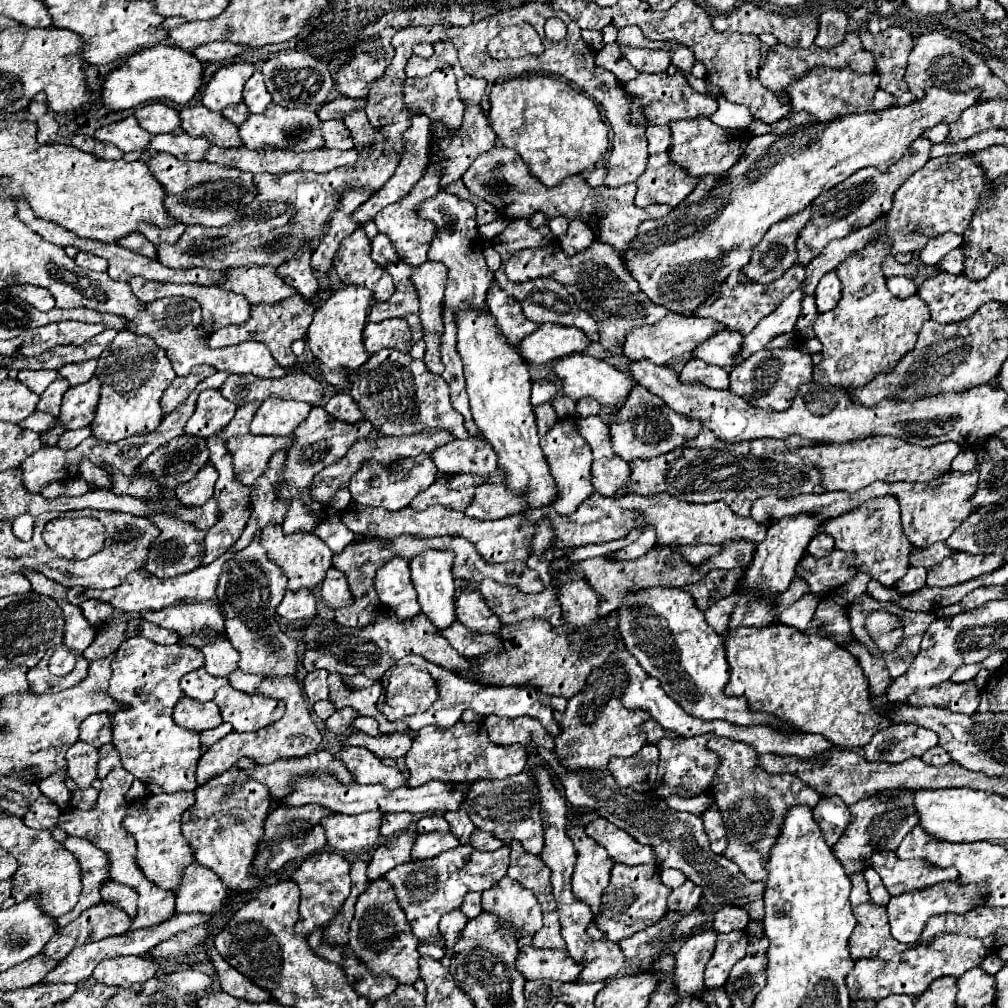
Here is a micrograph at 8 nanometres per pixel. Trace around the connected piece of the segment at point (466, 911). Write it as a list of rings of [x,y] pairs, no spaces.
[[[472,892],[464,898],[464,904],[462,904],[462,914],[468,916],[468,920],[476,918],[480,912],[482,912],[482,902],[480,902],[480,892]]]

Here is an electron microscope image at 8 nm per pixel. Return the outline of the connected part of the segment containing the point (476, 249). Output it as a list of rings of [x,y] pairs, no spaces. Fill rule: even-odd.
[[[440,190],[436,196],[428,198],[422,204],[420,216],[432,220],[438,228],[438,236],[434,238],[434,242],[428,250],[428,260],[440,260],[448,268],[444,308],[452,310],[454,316],[460,314],[462,306],[468,306],[476,312],[486,312],[488,310],[486,296],[494,282],[494,276],[482,256],[482,240],[480,240],[478,228],[476,228],[474,204],[470,200],[462,200],[462,198],[456,198],[454,194]]]

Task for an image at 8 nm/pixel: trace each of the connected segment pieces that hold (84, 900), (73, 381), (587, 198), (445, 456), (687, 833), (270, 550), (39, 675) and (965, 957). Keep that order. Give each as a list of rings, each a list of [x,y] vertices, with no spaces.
[[[66,838],[64,840],[64,848],[70,850],[82,868],[82,896],[78,900],[78,904],[74,906],[74,910],[70,910],[68,914],[60,916],[58,924],[66,926],[68,922],[72,922],[76,916],[80,916],[86,908],[100,904],[102,896],[100,896],[100,888],[104,886],[106,880],[110,880],[110,862],[106,852],[102,852],[100,848],[96,848],[92,842],[84,840],[84,838]]]
[[[88,360],[84,364],[76,364],[76,366],[72,366],[72,364],[62,366],[58,372],[62,378],[66,378],[70,382],[70,386],[80,386],[92,378],[94,370],[96,370],[96,360]]]
[[[494,146],[486,154],[480,154],[474,160],[474,164],[468,168],[468,174],[464,174],[464,182],[474,196],[480,196],[482,200],[494,204],[502,218],[528,220],[538,210],[544,212],[548,218],[564,216],[570,222],[580,218],[582,222],[588,222],[592,226],[596,242],[610,244],[620,254],[628,250],[628,244],[638,234],[642,222],[664,218],[670,212],[666,204],[652,204],[646,208],[634,206],[634,196],[636,196],[634,184],[624,184],[618,188],[610,188],[610,186],[592,188],[582,176],[570,176],[556,188],[546,188],[530,174],[528,166],[520,160],[520,156],[504,146]]]
[[[480,438],[452,440],[430,456],[440,474],[476,474],[488,480],[496,472],[496,454]]]
[[[540,750],[542,758],[556,770],[564,784],[566,800],[576,808],[590,808],[600,812],[602,818],[616,824],[624,832],[628,832],[632,838],[636,838],[640,844],[652,846],[660,866],[666,868],[678,868],[682,870],[690,880],[694,880],[698,886],[704,888],[704,898],[710,904],[724,906],[742,906],[748,910],[750,918],[762,920],[764,916],[764,884],[762,882],[750,882],[734,862],[728,858],[714,854],[710,850],[708,836],[704,834],[704,826],[700,816],[690,812],[676,812],[666,802],[656,800],[652,794],[640,794],[634,790],[624,790],[616,786],[616,780],[608,772],[566,772],[560,764],[554,752]]]
[[[266,526],[260,534],[260,546],[264,546],[268,558],[276,562],[276,566],[282,568],[282,572],[288,578],[288,590],[296,592],[300,588],[314,590],[322,580],[326,570],[332,566],[332,550],[316,536],[306,532],[294,532],[294,534],[282,534],[280,526]]]
[[[50,648],[46,652],[46,656],[42,658],[42,662],[36,666],[36,668],[30,668],[28,670],[28,682],[30,682],[30,690],[34,694],[52,694],[52,692],[58,692],[58,690],[64,690],[64,688],[72,688],[76,684],[80,684],[86,676],[86,668],[88,668],[88,660],[78,654],[78,662],[76,662],[76,668],[66,674],[66,676],[54,676],[50,670],[48,670],[48,658],[50,654],[54,652],[54,648]]]
[[[940,934],[934,936],[932,940],[920,944],[918,948],[908,948],[900,954],[896,954],[892,960],[856,960],[852,972],[846,978],[846,986],[850,990],[850,998],[864,998],[864,1000],[882,1000],[890,994],[922,994],[932,980],[940,976],[952,976],[958,978],[964,974],[964,970],[976,968],[982,964],[986,954],[984,944],[980,938],[970,938],[970,936],[958,936],[958,934]]]

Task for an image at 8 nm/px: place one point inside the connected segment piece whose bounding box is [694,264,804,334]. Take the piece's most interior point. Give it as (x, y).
(740, 308)

